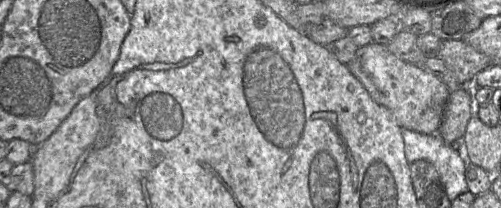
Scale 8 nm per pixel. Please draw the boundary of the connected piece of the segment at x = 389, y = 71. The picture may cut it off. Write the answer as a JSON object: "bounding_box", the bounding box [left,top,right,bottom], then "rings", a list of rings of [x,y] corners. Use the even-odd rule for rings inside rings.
{"bounding_box":[346,41,450,134],"rings":[[[373,41],[359,47],[355,56],[346,65],[372,99],[391,112],[401,129],[436,134],[443,121],[450,95],[448,87],[441,79],[421,66],[399,59],[388,50],[387,45]]]}

